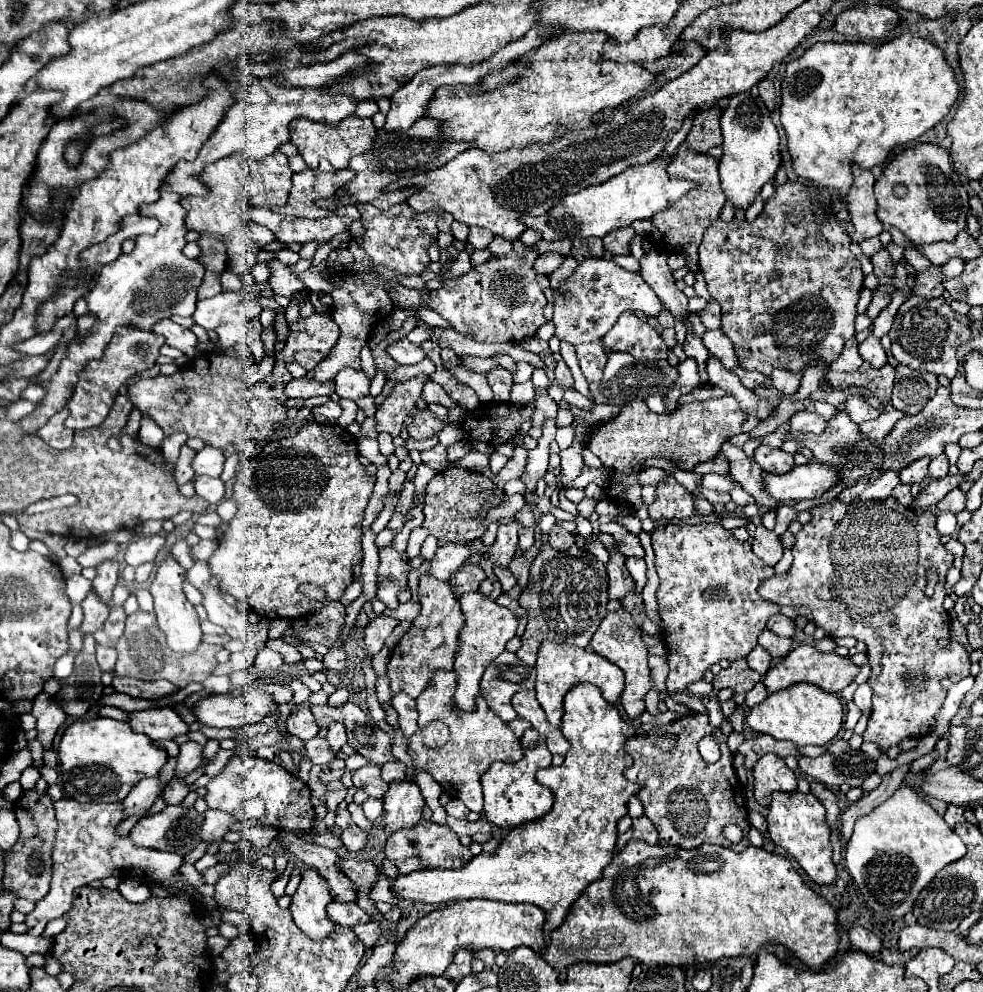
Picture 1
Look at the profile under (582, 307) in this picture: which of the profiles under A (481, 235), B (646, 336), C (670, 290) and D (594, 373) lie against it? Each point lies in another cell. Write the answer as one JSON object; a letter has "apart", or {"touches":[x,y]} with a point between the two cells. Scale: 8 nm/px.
{"A":"apart","B":{"touches":[616,321]},"C":{"touches":[651,289]},"D":{"touches":[587,342]}}

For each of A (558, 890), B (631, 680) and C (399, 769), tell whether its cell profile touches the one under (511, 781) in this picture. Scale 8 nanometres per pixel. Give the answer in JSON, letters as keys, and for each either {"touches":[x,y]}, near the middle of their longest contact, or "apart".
{"A":{"touches":[544,786]},"B":"apart","C":"apart"}

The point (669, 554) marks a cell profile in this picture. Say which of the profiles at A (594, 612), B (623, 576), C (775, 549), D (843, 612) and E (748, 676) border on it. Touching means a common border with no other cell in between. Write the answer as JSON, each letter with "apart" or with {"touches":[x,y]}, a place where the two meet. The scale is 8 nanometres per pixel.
{"A":"apart","B":"apart","C":{"touches":[760,558]},"D":{"touches":[762,596]},"E":{"touches":[738,658]}}

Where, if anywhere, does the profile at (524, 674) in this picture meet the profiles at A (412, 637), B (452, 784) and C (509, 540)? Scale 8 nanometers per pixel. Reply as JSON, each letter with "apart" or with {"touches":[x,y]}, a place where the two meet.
{"A":"apart","B":{"touches":[492,709]},"C":"apart"}

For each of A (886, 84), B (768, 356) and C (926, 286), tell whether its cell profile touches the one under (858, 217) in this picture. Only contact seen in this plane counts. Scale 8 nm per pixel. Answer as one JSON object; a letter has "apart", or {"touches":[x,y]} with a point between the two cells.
{"A":{"touches":[851,172]},"B":{"touches":[854,229]},"C":"apart"}

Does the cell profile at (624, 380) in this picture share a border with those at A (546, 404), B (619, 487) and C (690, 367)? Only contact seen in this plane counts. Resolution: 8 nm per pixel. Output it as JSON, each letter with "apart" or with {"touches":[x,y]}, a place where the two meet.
{"A":"apart","B":{"touches":[633,399]},"C":{"touches":[673,382]}}

